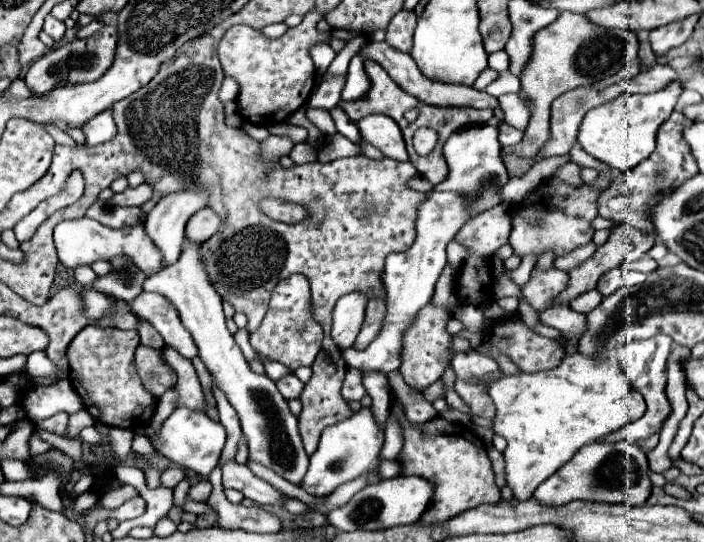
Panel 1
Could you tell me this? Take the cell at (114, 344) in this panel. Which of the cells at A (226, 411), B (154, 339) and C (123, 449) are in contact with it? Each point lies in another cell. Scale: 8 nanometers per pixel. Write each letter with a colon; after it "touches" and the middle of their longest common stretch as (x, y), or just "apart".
A: apart
B: touches (138, 336)
C: touches (122, 427)

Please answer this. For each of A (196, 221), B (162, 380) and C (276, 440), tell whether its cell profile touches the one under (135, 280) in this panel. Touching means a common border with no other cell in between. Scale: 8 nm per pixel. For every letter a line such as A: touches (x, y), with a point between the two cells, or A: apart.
A: apart
B: apart
C: touches (143, 284)

